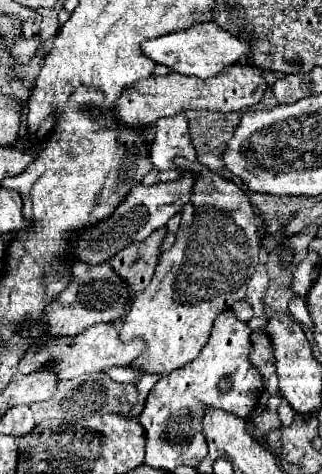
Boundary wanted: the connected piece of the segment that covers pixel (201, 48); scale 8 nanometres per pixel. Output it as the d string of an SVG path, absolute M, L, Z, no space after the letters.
M200 23L200 25L194 25L194 27L182 29L182 31L174 31L174 33L162 35L158 39L144 41L144 45L140 45L140 51L148 59L156 61L158 65L170 67L174 73L206 79L206 77L214 77L222 69L242 61L246 57L246 53L250 51L250 45L246 41L236 39L234 35L230 35L228 31L220 29L214 23L208 23L208 25Z

